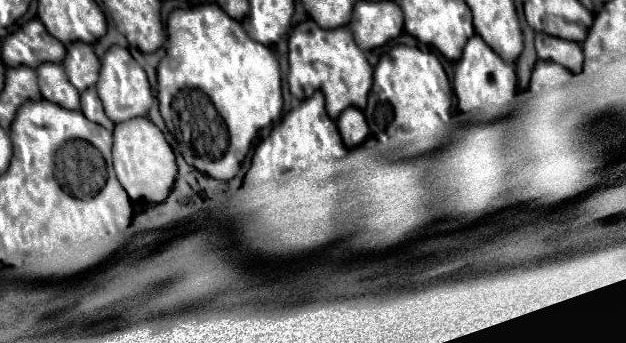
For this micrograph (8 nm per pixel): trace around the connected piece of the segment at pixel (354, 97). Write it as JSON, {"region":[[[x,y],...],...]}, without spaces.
{"region":[[[306,19],[302,23],[298,23],[292,33],[290,33],[290,73],[288,73],[288,87],[290,93],[298,99],[308,99],[312,97],[314,91],[322,91],[326,97],[326,109],[328,115],[332,119],[336,119],[348,105],[354,105],[358,109],[366,107],[366,99],[368,99],[368,91],[372,87],[373,67],[366,61],[364,53],[360,51],[360,47],[354,43],[354,37],[350,33],[348,27],[340,27],[340,29],[320,29],[312,19]]]}

